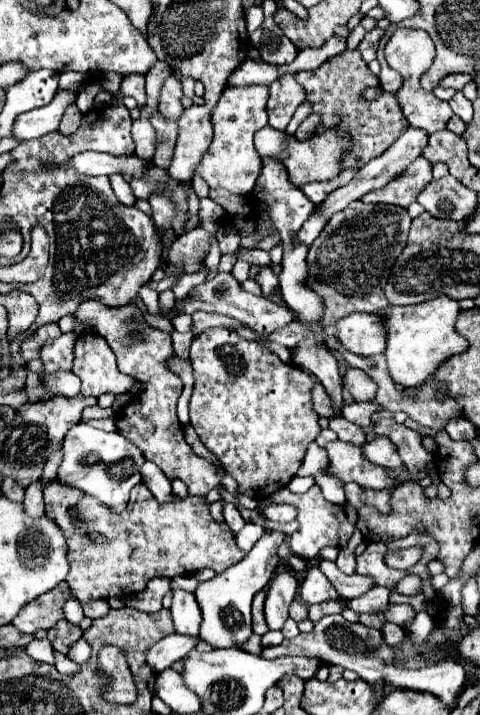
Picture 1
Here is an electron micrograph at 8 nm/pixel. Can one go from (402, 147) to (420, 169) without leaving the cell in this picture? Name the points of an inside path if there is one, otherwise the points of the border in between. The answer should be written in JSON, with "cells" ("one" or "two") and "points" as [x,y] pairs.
{"cells":"two","points":[[361,201],[365,194],[381,189],[389,182],[392,182],[393,178],[398,178],[422,155]]}

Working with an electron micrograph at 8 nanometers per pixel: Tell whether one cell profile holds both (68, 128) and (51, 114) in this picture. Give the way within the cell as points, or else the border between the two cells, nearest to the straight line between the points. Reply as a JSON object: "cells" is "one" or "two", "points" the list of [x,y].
{"cells":"two","points":[[57,131],[57,128],[59,128],[59,124],[61,123],[61,118],[65,113],[65,110],[71,104],[76,103]]}

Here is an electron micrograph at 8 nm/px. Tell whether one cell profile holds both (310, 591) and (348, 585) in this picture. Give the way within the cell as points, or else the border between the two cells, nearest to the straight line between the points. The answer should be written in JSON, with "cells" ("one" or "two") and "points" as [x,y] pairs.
{"cells":"two","points":[[316,563],[323,571],[323,574],[329,579],[329,582],[333,584],[341,599]]}

